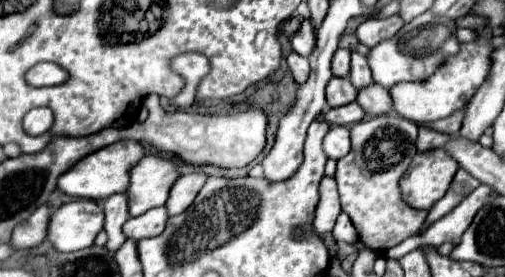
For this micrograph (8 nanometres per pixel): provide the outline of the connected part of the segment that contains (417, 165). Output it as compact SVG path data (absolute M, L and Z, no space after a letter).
M445 149L417 153L399 181L403 201L413 209L431 209L449 189L457 169L459 165Z

